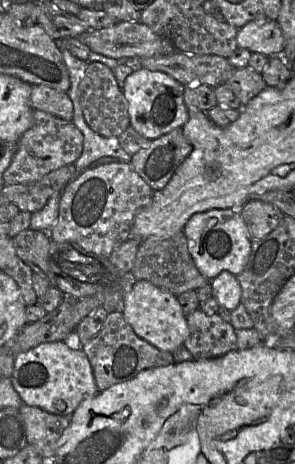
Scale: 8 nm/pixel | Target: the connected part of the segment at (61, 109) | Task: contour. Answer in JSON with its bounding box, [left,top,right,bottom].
[30,85,73,121]

